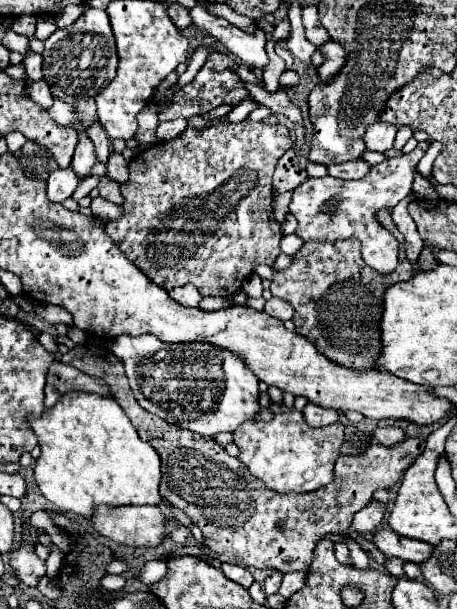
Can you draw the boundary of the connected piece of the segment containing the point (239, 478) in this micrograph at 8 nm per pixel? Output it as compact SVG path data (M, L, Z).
M82 343L70 349L68 353L62 355L62 363L72 365L92 377L100 377L106 381L110 387L112 397L116 403L124 409L124 413L132 419L138 435L150 443L160 459L162 459L162 483L160 491L162 497L176 509L180 509L194 525L198 525L204 533L206 547L214 551L216 555L230 553L238 557L238 563L250 567L250 569L276 569L280 573L290 573L290 571L308 571L316 543L322 537L328 535L338 535L344 537L348 533L348 527L352 523L352 515L370 501L374 501L374 493L378 489L392 489L400 479L402 473L416 461L416 457L424 451L426 441L418 437L408 437L404 443L398 443L398 447L382 447L382 445L370 445L364 453L360 455L340 455L336 461L336 475L338 479L330 483L330 487L322 487L322 491L314 491L314 495L278 495L276 491L270 491L264 483L260 483L248 469L242 465L236 457L230 457L212 437L200 437L198 433L192 433L184 427L176 427L160 419L158 415L148 413L146 409L138 407L138 401L128 385L124 367L118 357L112 355L112 351L98 347L94 343Z

